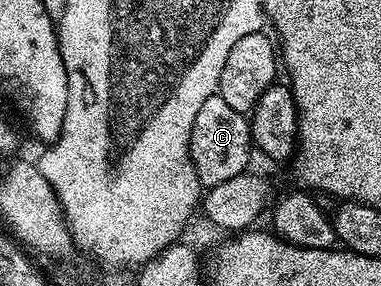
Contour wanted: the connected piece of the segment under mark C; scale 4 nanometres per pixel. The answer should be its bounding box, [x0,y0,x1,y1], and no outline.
[190,93,252,188]

